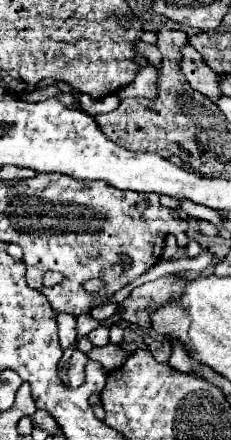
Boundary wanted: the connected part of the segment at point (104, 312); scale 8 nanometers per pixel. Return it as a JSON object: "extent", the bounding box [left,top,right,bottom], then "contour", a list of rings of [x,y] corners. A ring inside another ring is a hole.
{"extent":[90,302,117,322],"contour":[[[109,302],[104,305],[93,307],[90,311],[90,315],[99,322],[103,322],[111,317],[113,314],[115,314],[116,309],[117,304]]]}

